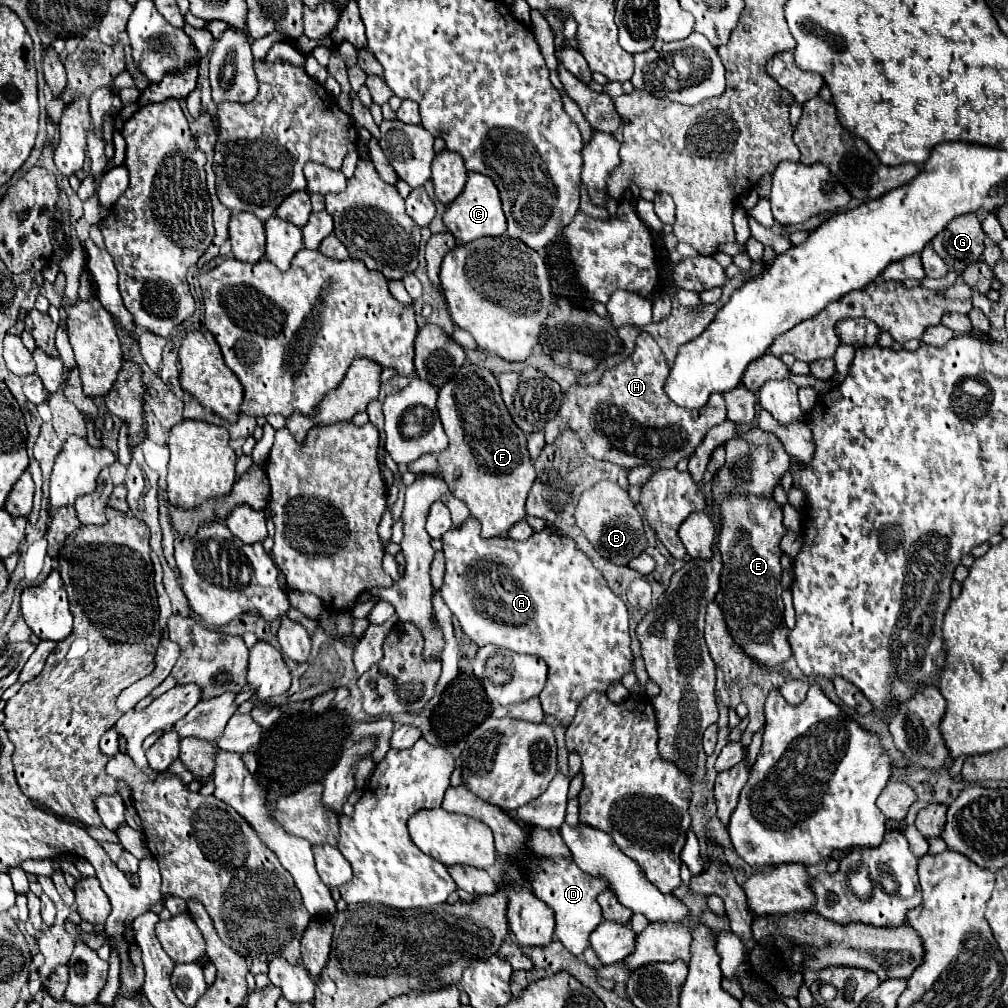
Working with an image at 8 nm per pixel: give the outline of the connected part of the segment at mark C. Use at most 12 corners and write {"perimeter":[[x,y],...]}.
{"perimeter":[[469,172],[443,222],[459,244],[505,236],[499,192]]}

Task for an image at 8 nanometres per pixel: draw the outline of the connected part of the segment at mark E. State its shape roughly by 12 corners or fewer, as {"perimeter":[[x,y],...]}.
{"perimeter":[[775,500],[721,504],[715,602],[765,670],[791,658]]}

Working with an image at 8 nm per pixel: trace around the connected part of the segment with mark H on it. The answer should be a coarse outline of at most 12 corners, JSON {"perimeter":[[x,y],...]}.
{"perimeter":[[639,332],[629,360],[573,386],[545,426],[587,454],[675,468],[725,422],[725,402],[673,404],[663,352]]}

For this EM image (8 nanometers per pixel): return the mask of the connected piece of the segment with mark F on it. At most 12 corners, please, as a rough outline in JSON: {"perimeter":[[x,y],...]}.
{"perimeter":[[487,368],[439,390],[449,446],[407,466],[505,536],[535,482]]}

